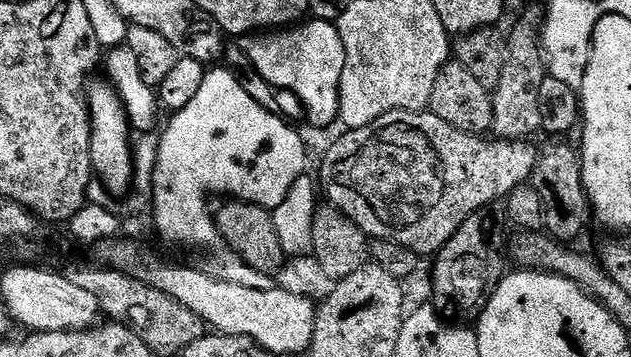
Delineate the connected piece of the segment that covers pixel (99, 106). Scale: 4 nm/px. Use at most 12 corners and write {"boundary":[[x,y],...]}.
{"boundary":[[92,83],[91,166],[112,197],[135,178],[133,129],[110,83]]}

